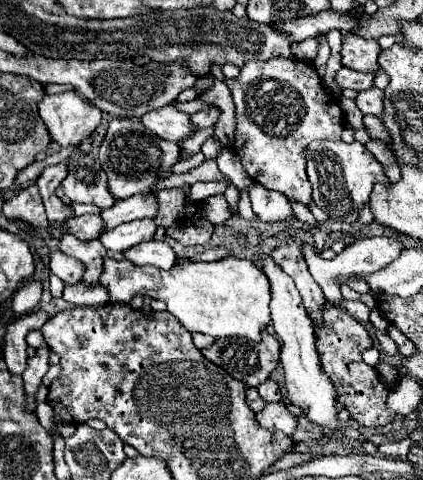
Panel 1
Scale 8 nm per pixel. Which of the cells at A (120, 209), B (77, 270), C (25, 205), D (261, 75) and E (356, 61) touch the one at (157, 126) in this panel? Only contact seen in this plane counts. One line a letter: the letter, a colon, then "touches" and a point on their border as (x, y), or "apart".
A: apart
B: apart
C: apart
D: apart
E: apart

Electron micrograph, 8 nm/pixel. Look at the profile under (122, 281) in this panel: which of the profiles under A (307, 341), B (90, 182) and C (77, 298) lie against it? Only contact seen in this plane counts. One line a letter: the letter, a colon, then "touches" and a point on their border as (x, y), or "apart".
A: touches (269, 288)
B: apart
C: touches (105, 290)

